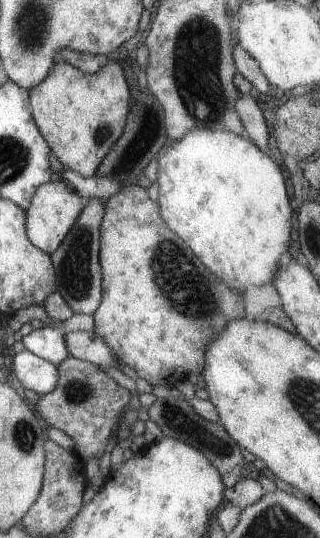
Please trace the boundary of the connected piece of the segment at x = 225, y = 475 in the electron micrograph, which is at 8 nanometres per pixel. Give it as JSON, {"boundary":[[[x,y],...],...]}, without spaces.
{"boundary":[[[156,397],[146,410],[148,418],[158,426],[164,437],[174,438],[174,440],[189,444],[205,455],[211,465],[218,471],[224,489],[234,486],[234,483],[242,478],[241,470],[245,460],[242,458],[239,446],[224,430],[222,425],[207,421],[199,414],[196,414],[185,398],[178,398],[177,400],[172,397]]]}

